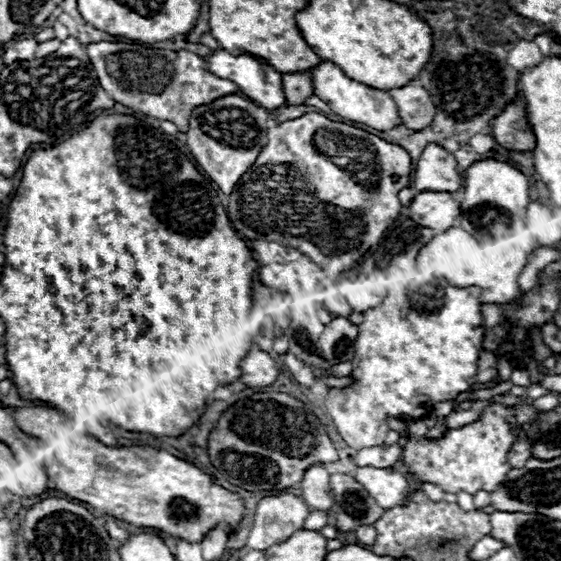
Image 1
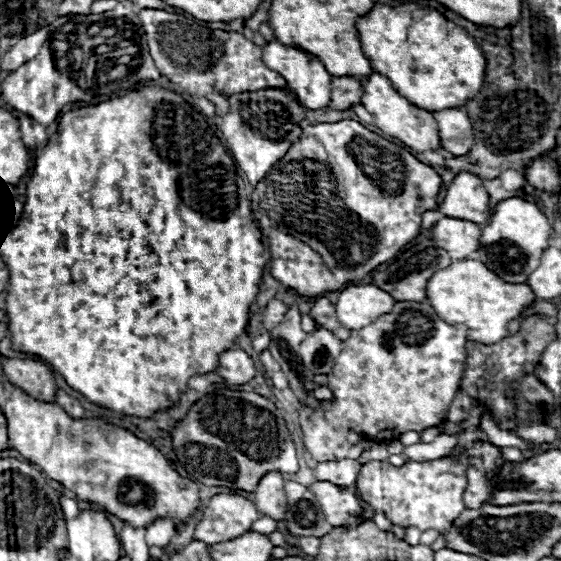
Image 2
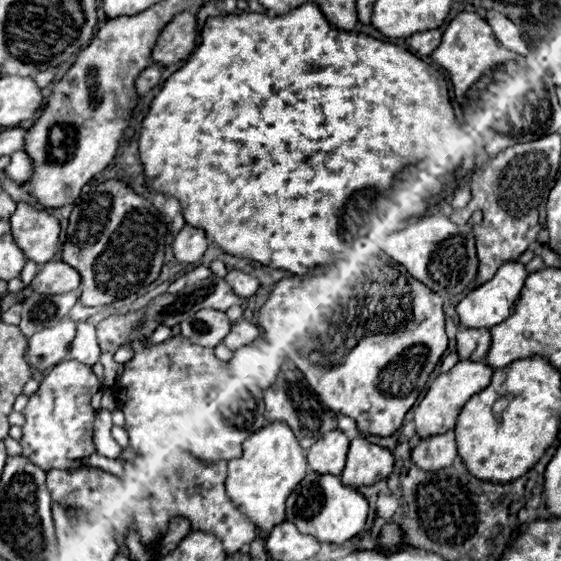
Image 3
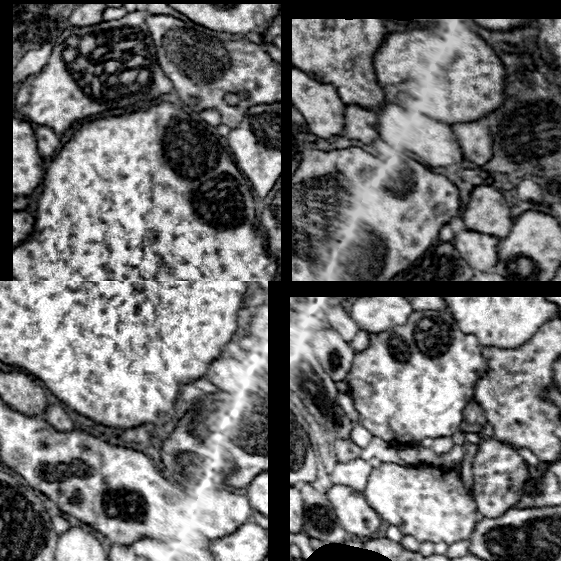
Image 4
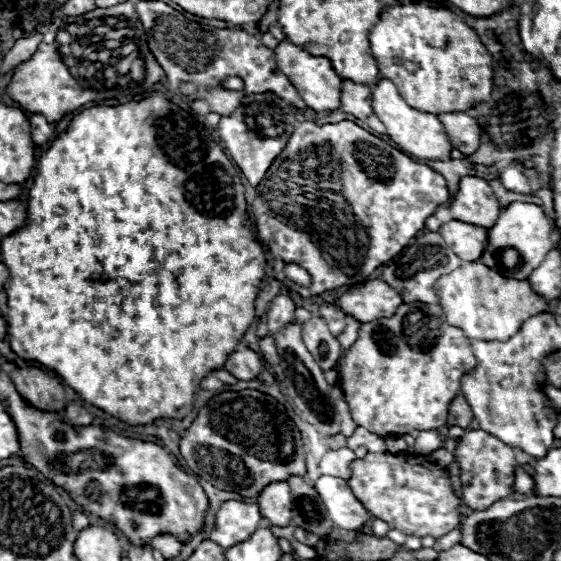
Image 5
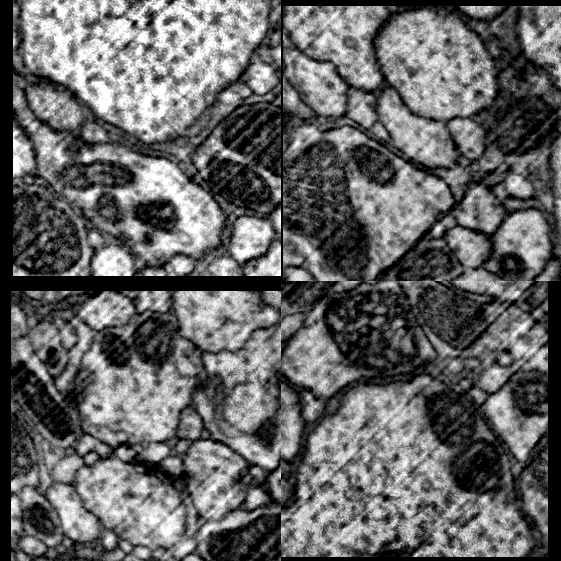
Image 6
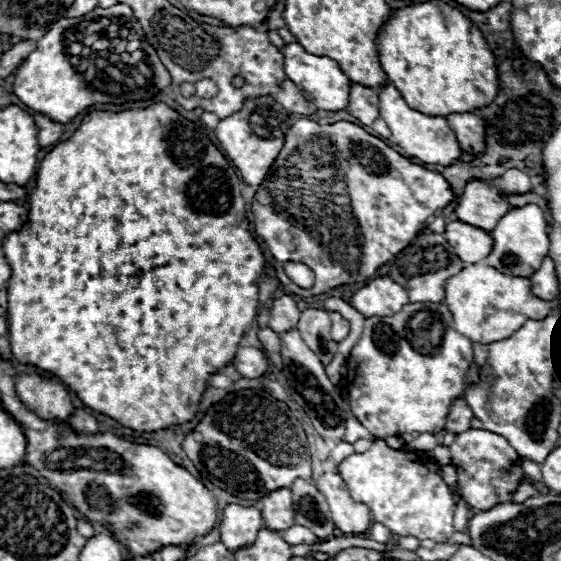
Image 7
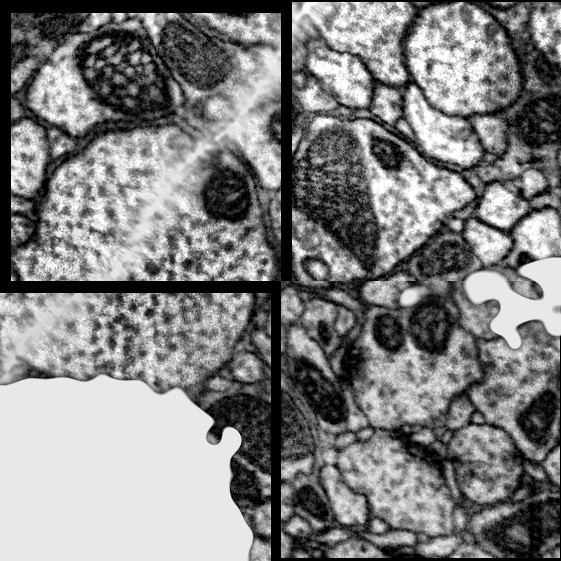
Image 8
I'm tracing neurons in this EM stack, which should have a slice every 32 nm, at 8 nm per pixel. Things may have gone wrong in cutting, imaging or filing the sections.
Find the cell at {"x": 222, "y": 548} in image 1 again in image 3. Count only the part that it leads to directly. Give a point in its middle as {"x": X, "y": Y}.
{"x": 20, "y": 168}

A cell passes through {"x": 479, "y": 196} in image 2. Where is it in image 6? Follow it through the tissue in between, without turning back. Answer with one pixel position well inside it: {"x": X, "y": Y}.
{"x": 480, "y": 209}

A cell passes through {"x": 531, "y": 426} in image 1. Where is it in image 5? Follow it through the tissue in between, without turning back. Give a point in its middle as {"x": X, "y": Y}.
{"x": 560, "y": 474}

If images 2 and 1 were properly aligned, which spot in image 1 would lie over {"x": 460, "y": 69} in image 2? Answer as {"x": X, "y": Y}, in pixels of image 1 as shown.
{"x": 410, "y": 44}

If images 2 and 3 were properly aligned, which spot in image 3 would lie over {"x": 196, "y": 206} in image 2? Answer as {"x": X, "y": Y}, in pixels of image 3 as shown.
{"x": 350, "y": 203}

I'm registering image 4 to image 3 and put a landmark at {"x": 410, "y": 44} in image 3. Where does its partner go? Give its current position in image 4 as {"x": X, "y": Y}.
{"x": 46, "y": 157}

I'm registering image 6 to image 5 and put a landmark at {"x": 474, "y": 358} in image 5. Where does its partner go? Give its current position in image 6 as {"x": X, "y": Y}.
{"x": 204, "y": 368}

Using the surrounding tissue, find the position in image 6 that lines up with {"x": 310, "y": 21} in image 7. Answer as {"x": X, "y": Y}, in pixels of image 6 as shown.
{"x": 312, "y": 26}

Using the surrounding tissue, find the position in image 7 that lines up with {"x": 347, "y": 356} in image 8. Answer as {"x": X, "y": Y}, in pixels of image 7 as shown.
{"x": 345, "y": 364}

